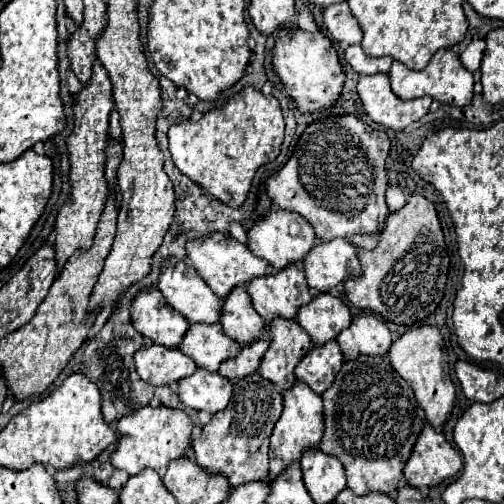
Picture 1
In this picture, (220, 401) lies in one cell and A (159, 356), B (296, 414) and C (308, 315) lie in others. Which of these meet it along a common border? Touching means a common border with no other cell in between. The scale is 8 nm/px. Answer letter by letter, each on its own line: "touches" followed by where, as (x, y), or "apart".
A: touches (188, 375)
B: apart
C: apart

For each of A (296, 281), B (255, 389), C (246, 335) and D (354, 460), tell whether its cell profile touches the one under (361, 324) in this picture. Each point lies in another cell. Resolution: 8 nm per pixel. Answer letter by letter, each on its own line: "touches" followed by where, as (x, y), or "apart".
A: apart
B: apart
C: apart
D: touches (366, 354)

